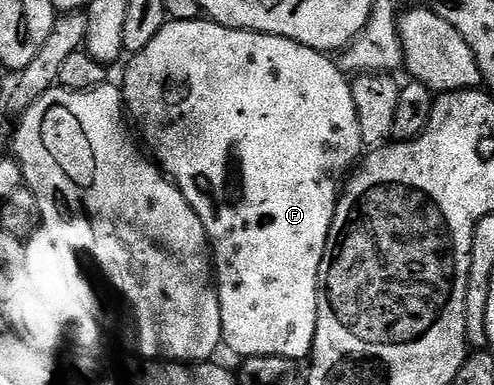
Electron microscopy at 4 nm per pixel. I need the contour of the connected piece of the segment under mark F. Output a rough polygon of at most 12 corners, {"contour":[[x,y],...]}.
{"contour":[[204,18],[123,107],[209,234],[221,337],[301,361],[363,151],[324,51]]}

